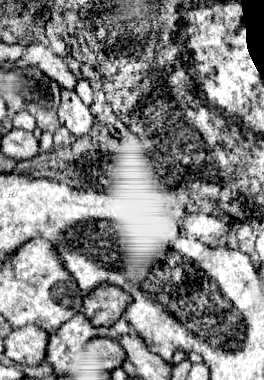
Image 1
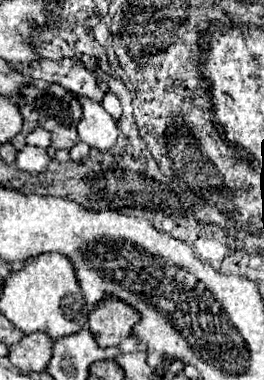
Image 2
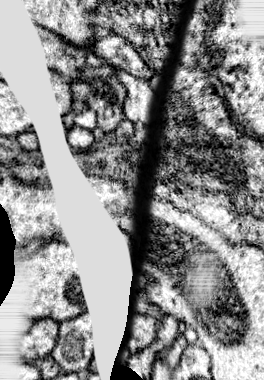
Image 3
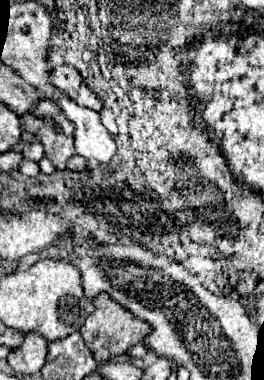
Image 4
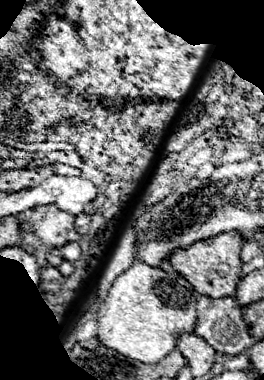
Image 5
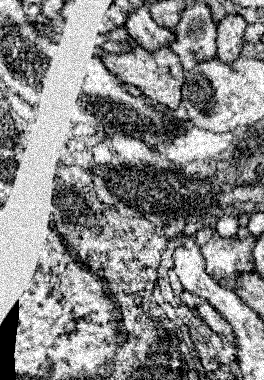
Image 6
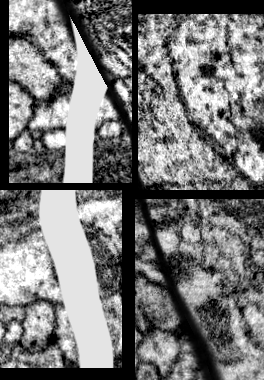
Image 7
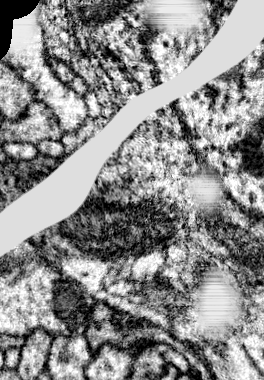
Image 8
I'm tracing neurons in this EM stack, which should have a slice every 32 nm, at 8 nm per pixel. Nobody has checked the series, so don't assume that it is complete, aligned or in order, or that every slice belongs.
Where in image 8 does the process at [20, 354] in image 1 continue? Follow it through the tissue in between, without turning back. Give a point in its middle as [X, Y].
[34, 357]

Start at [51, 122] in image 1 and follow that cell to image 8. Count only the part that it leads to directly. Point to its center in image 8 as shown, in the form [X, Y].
[40, 125]

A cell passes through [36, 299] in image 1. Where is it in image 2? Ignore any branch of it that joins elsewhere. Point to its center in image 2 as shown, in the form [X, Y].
[44, 298]

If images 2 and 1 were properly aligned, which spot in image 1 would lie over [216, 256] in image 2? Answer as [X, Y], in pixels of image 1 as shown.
[202, 230]

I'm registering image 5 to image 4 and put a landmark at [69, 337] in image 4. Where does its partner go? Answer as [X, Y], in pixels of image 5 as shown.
[202, 308]

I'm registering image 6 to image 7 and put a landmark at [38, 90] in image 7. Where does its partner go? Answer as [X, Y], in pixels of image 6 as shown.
[251, 279]

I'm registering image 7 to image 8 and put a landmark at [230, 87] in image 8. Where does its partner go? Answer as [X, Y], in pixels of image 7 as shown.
[222, 62]

